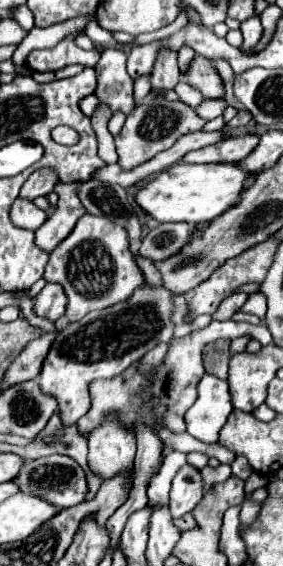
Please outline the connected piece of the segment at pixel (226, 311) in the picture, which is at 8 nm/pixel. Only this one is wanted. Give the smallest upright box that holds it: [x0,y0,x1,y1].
[212,294,248,320]

